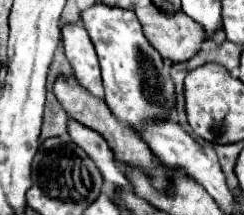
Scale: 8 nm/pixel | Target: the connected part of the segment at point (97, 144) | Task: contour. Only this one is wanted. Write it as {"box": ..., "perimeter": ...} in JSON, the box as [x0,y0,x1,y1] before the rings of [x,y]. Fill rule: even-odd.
{"box":[69,119,131,189],"perimeter":[[[71,119],[69,121],[69,135],[95,161],[95,165],[101,171],[105,181],[109,181],[109,183],[113,183],[115,187],[121,187],[121,189],[131,189],[131,183],[127,181],[123,169],[119,169],[115,165],[113,153],[99,133],[95,133],[93,129]]]}

